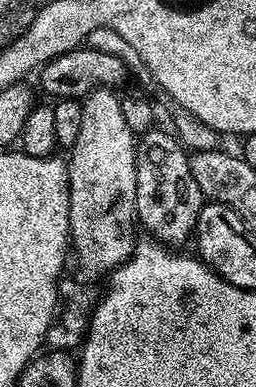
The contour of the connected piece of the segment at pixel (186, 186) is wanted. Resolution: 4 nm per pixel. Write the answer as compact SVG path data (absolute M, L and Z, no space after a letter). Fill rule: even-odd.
M158 127L150 129L139 138L135 151L136 159L136 201L134 210L139 224L147 227L149 234L159 243L165 243L171 249L181 248L181 243L186 238L195 234L200 209L204 202L204 196L200 193L200 185L196 185L196 177L192 177L189 154L182 144L171 132L158 130Z

